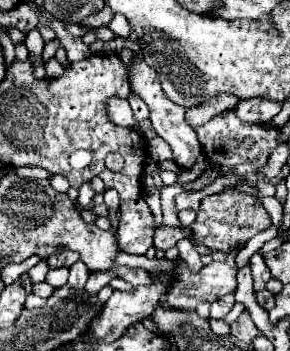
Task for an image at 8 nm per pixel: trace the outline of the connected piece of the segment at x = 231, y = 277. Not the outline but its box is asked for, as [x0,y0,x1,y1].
[165,244,246,309]

